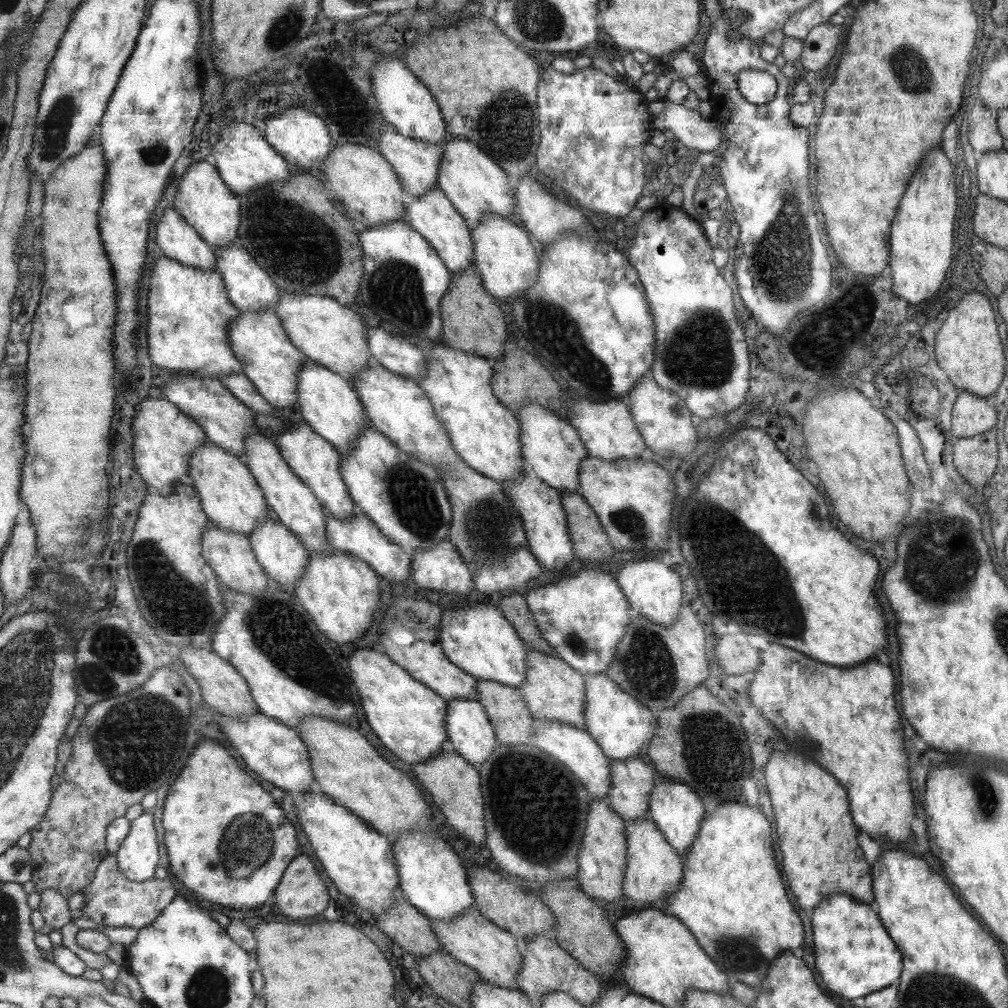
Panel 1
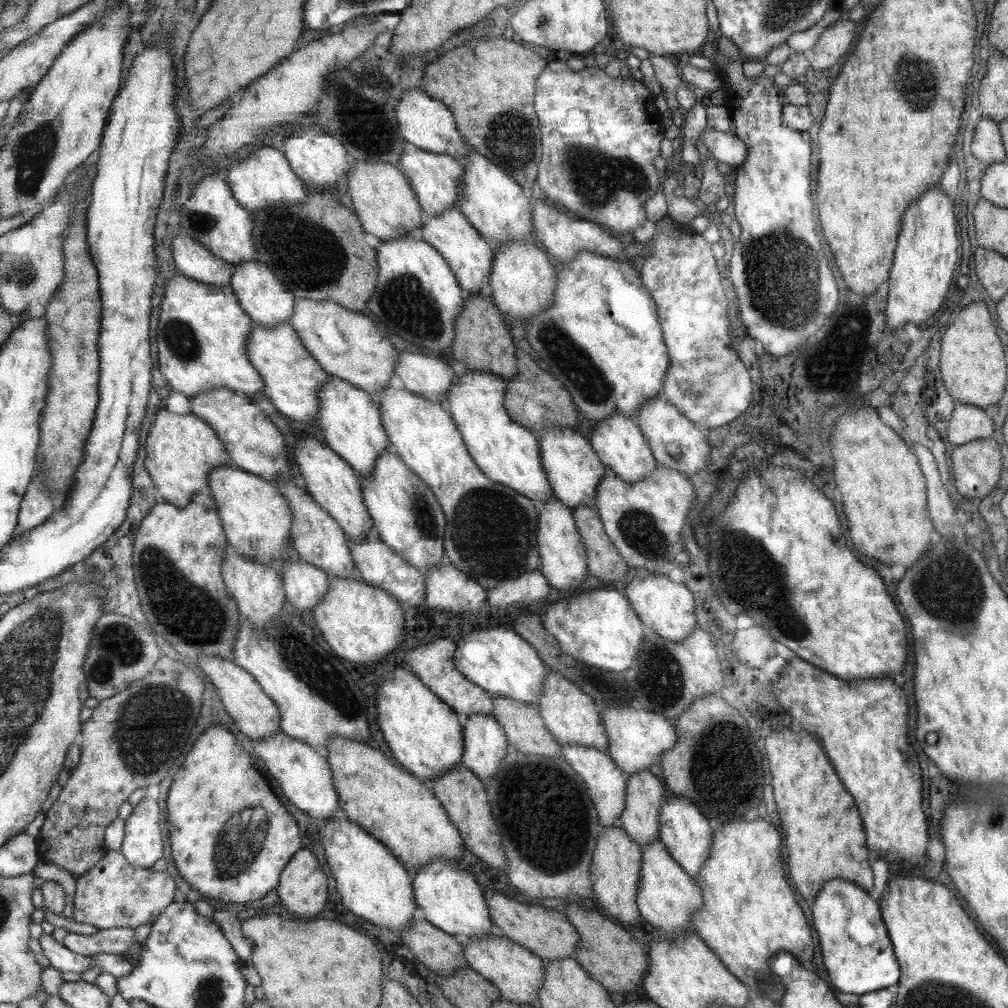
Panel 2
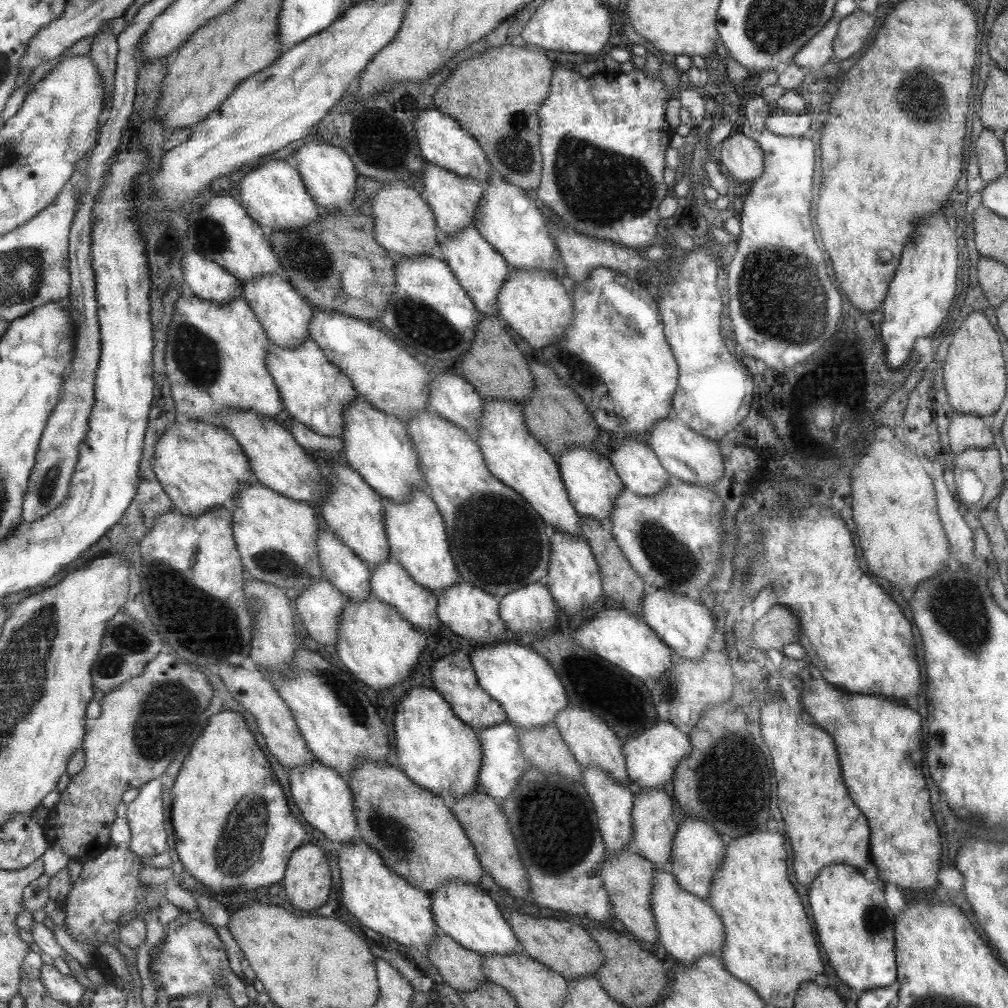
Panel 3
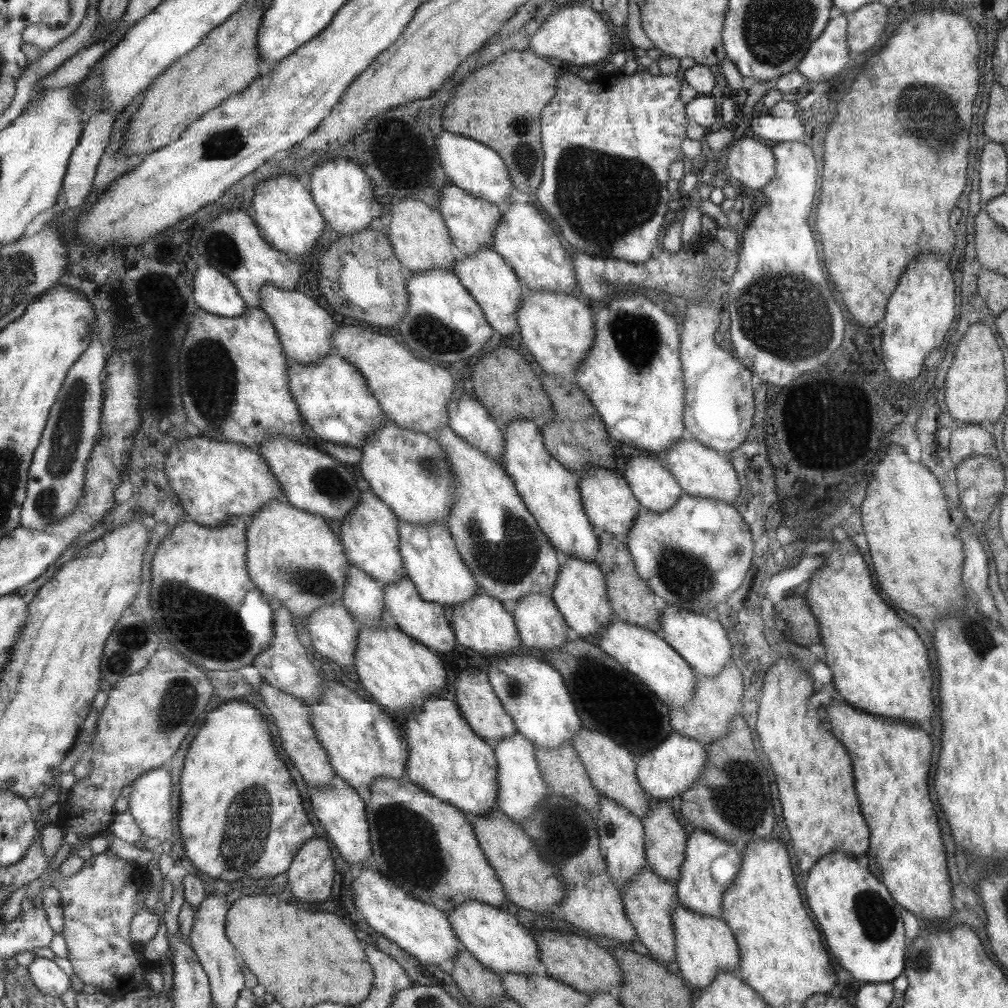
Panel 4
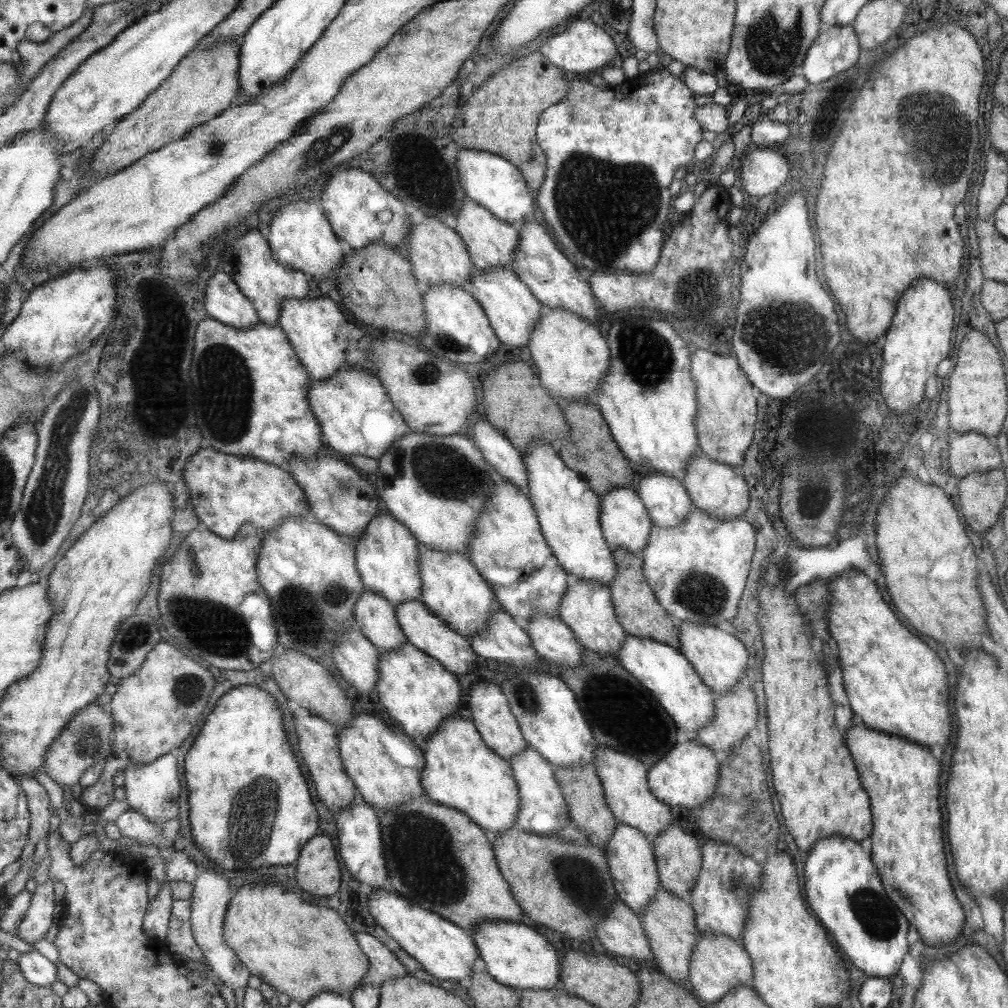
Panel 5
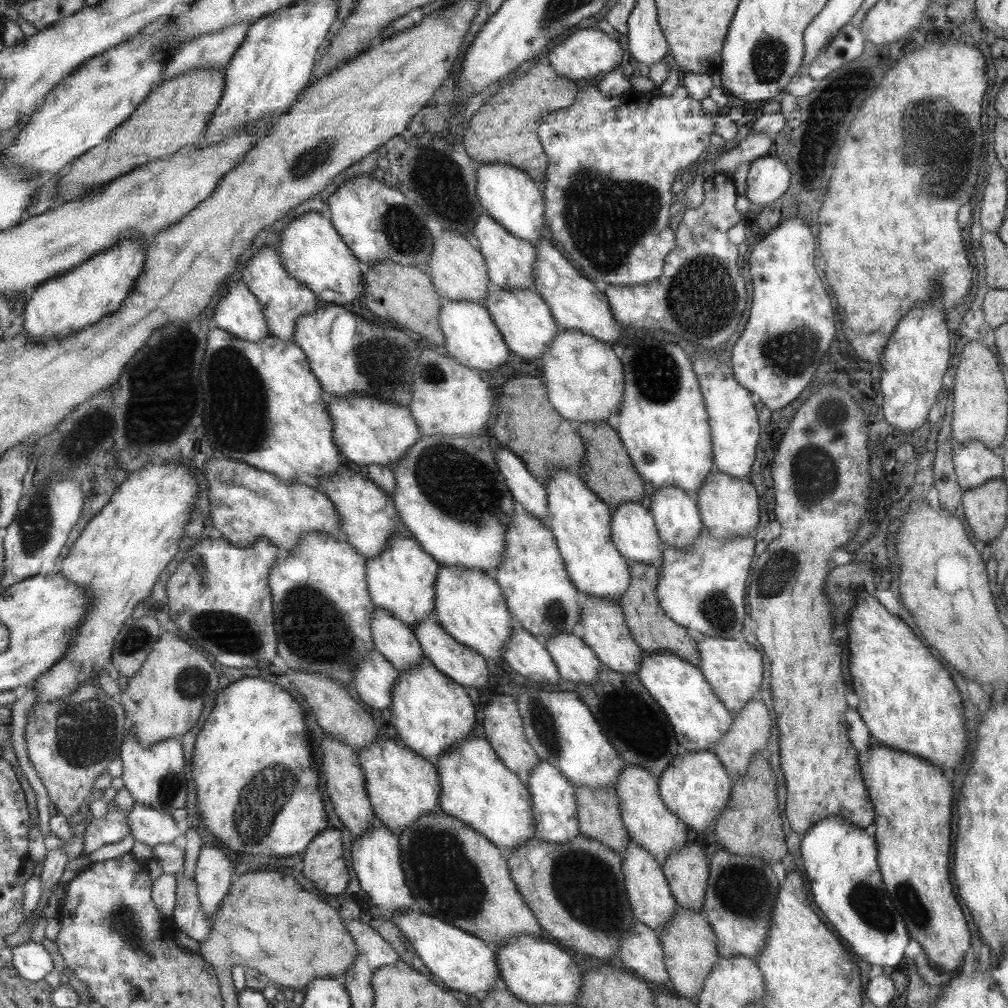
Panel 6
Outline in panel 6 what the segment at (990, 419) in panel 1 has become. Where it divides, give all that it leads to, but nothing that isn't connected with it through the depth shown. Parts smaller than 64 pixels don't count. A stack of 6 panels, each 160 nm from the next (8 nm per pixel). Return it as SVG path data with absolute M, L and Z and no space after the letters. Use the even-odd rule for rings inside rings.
M976 440L953 446L952 467L962 491L1000 478L1005 470L1003 458Z

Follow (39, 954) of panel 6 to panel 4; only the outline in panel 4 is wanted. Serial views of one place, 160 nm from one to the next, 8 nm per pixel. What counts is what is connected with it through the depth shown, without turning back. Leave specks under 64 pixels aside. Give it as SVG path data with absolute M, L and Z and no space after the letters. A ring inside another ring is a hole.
M34 957L28 969L32 974L34 984L49 997L62 998L62 994L70 989L69 975L54 959Z

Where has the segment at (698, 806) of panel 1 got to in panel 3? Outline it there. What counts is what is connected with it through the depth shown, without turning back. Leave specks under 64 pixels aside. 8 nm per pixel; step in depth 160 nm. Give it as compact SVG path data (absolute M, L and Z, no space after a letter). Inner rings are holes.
M683 816L680 829L674 834L668 870L675 875L681 890L707 900L714 875L720 870L725 857L725 842L717 830L701 819Z

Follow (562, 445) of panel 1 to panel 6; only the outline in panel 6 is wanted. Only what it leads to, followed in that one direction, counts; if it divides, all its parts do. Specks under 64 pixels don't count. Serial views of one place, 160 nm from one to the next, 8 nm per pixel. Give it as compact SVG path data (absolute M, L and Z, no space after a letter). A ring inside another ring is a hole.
M624 502L613 513L611 530L616 550L627 561L628 566L634 563L661 563L664 554L659 532L648 508L644 508L640 503Z

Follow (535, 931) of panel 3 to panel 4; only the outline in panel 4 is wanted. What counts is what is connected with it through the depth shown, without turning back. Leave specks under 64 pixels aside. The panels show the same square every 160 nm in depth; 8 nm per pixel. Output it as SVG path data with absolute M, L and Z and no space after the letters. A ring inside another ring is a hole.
M541 930L535 933L534 939L538 944L540 962L546 970L547 976L557 979L586 995L594 992L611 992L624 982L622 970L615 958L611 958L610 952L605 952L603 947L598 947L590 939L573 935L573 933L561 934L552 930Z

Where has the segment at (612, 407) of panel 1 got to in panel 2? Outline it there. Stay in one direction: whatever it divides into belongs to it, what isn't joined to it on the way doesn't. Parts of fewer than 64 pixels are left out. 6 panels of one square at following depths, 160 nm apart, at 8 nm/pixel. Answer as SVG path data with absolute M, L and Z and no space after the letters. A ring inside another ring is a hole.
M616 412L613 416L603 418L596 423L596 427L591 429L587 438L600 461L610 472L616 474L617 478L629 483L639 482L656 470L658 466L656 459L651 456L643 432L639 432L640 428L633 424L632 419Z

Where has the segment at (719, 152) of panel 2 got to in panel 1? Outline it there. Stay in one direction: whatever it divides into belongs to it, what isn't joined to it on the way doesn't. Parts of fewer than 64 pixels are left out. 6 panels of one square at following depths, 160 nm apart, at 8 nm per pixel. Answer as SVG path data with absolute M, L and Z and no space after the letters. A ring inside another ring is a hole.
M663 100L663 110L653 118L655 129L681 142L686 149L713 152L723 142L723 132L715 124L703 118L698 111L685 109L682 104Z

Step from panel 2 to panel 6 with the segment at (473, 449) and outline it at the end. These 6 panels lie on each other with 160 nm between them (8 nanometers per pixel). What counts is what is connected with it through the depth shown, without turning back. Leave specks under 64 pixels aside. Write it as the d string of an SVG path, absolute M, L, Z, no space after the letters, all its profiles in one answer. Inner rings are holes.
M559 469L552 470L544 482L547 497L547 512L543 523L556 540L569 578L583 596L609 598L620 604L621 595L629 587L631 577L627 561L616 550L612 540L611 514L608 505L595 493L591 494L573 473Z

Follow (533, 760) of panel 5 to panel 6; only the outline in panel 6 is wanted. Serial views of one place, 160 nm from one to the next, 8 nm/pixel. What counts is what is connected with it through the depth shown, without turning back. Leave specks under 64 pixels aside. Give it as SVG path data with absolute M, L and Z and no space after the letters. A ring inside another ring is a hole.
M540 760L536 768L527 774L524 781L532 798L534 821L536 822L535 838L550 843L565 843L573 841L580 835L578 806L576 798L573 798L573 784L565 778L564 774L561 774L561 771L557 770L557 767Z

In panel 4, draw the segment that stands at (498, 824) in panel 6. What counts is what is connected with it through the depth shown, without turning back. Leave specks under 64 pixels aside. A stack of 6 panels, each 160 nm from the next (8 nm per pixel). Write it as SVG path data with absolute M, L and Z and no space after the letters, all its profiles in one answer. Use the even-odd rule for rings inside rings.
M432 699L421 712L409 715L404 725L410 746L407 775L411 782L468 816L485 816L498 810L500 766L496 750L473 730L455 701Z

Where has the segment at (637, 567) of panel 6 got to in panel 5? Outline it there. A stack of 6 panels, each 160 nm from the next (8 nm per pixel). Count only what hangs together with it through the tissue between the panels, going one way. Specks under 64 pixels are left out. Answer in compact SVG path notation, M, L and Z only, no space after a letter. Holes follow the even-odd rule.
M612 550L612 556L615 558L617 566L616 578L609 583L609 590L612 591L613 606L616 606L617 618L625 633L637 638L650 638L655 642L667 643L675 649L680 648L680 632L671 624L671 620L667 618L667 612L653 598L652 590L647 590L646 578L641 574L641 560L639 560L639 574L627 574L629 568L629 552L625 550Z

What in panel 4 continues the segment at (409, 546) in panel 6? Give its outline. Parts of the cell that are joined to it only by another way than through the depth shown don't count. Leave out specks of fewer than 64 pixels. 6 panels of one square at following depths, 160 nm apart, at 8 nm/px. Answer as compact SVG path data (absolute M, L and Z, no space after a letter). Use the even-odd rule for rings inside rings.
M373 491L362 494L358 508L343 523L336 526L336 531L343 541L349 562L364 570L371 578L375 578L379 584L389 587L399 583L403 578L408 578L401 556L399 519L392 507Z

